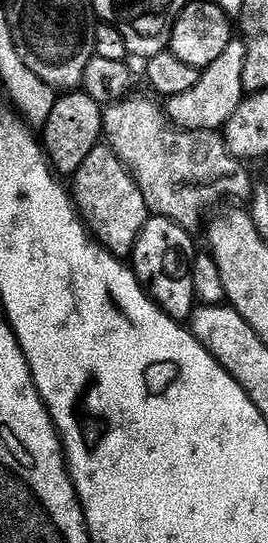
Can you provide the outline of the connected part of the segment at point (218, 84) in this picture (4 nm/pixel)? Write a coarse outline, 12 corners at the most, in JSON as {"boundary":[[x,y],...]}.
{"boundary":[[233,39],[190,91],[167,98],[185,131],[223,130],[246,96],[248,46]]}

